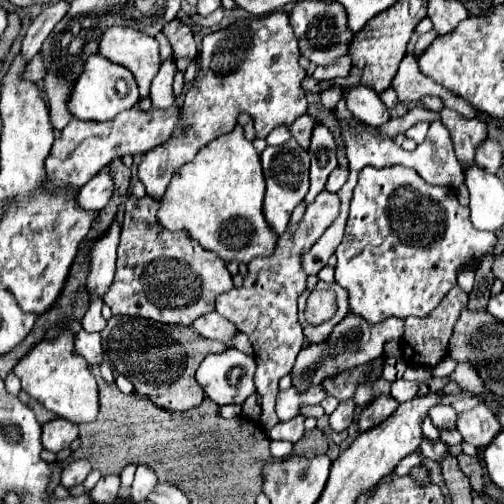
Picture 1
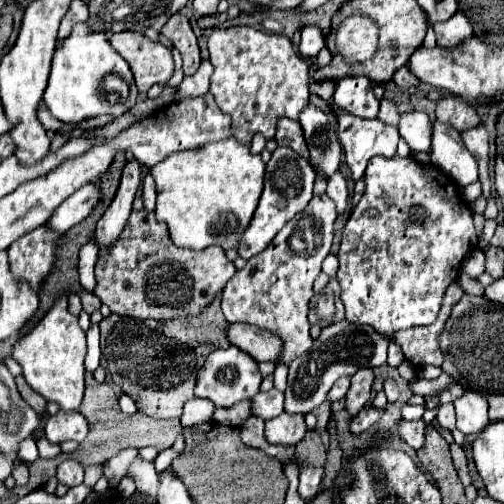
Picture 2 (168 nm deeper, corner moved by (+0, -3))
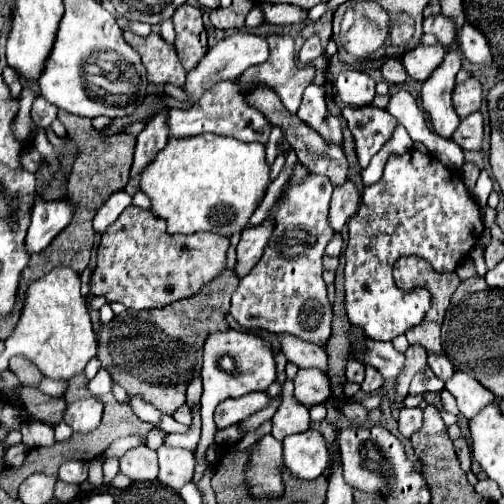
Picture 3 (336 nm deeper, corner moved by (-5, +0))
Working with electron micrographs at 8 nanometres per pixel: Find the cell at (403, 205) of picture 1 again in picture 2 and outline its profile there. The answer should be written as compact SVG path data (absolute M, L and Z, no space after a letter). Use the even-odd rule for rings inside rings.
M373 157L365 169L365 191L355 205L341 239L339 273L341 301L347 311L347 321L371 325L383 335L393 335L399 329L431 325L437 319L441 301L449 283L459 275L463 259L477 247L473 213L463 203L457 185L431 163L419 163L413 157Z

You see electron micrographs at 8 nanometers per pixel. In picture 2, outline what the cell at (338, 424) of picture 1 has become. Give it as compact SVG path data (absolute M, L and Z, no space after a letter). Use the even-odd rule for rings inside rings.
M361 369L351 377L351 387L345 397L345 411L349 413L349 419L357 417L361 407L367 405L371 395L371 383L373 383L373 371Z

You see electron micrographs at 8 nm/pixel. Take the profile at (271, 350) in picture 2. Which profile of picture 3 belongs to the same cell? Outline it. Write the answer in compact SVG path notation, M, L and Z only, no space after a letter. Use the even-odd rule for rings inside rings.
M278 334L278 338L288 362L294 362L298 368L322 368L322 372L328 372L328 354L322 346L310 344L290 334Z

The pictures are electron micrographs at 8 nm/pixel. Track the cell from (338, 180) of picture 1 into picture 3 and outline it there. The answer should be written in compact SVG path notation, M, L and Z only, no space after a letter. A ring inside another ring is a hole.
M352 182L334 188L330 212L328 212L328 224L330 228L334 228L334 232L342 232L344 224L356 214L358 202L360 202L360 194Z

